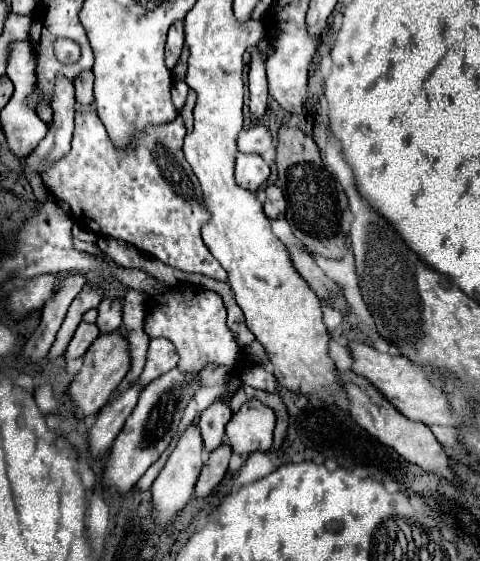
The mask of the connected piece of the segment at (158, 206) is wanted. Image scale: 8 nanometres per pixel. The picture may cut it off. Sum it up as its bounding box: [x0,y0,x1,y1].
[41,113,227,281]

